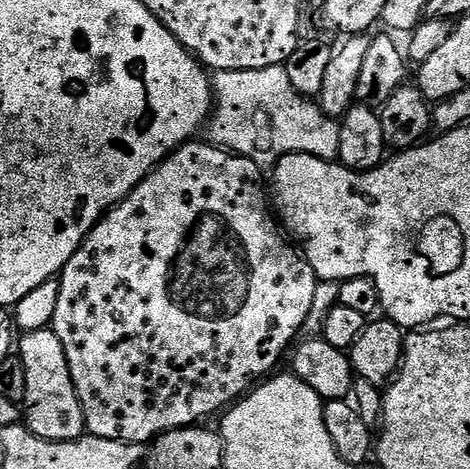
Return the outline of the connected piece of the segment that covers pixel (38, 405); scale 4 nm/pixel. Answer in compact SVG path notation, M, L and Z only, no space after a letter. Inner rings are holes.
M51 327L23 333L18 340L18 355L26 366L26 394L22 401L26 427L38 438L54 442L77 440L85 435L84 411L70 378L62 342L58 342Z

